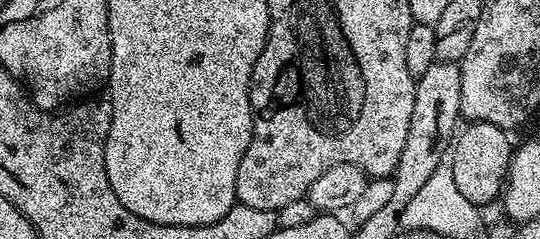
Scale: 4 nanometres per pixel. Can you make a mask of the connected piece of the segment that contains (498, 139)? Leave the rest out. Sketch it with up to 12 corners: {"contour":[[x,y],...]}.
{"contour":[[467,121],[449,155],[456,189],[486,208],[504,193],[511,135]]}

